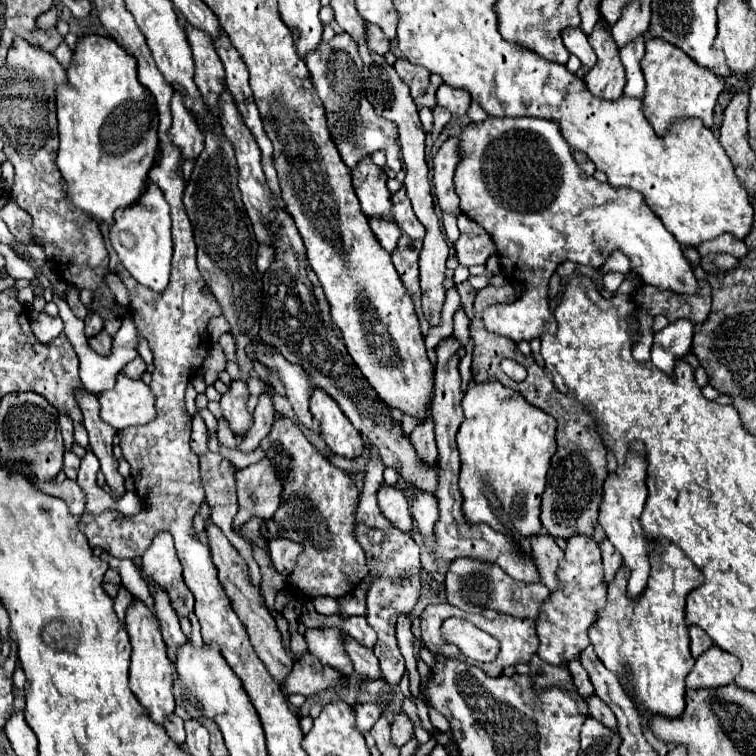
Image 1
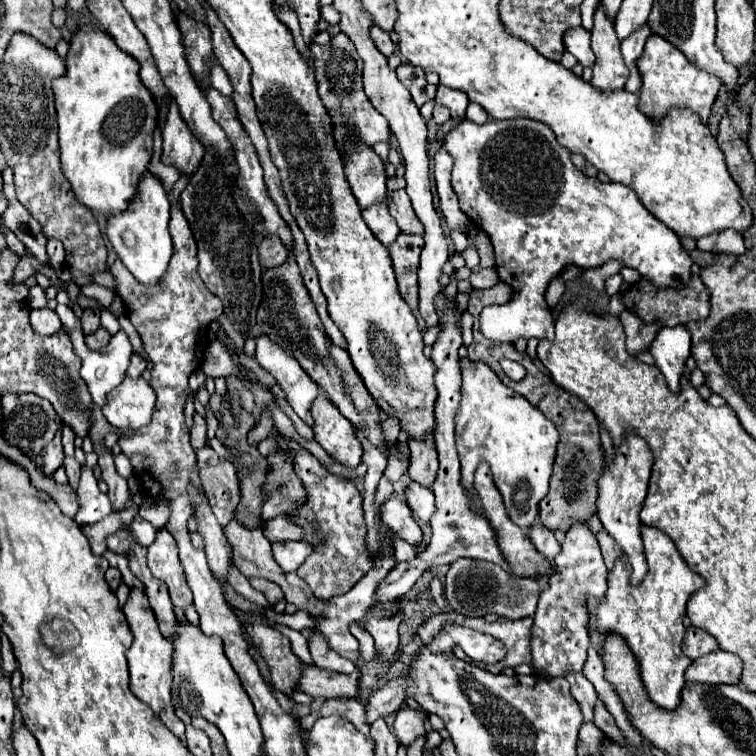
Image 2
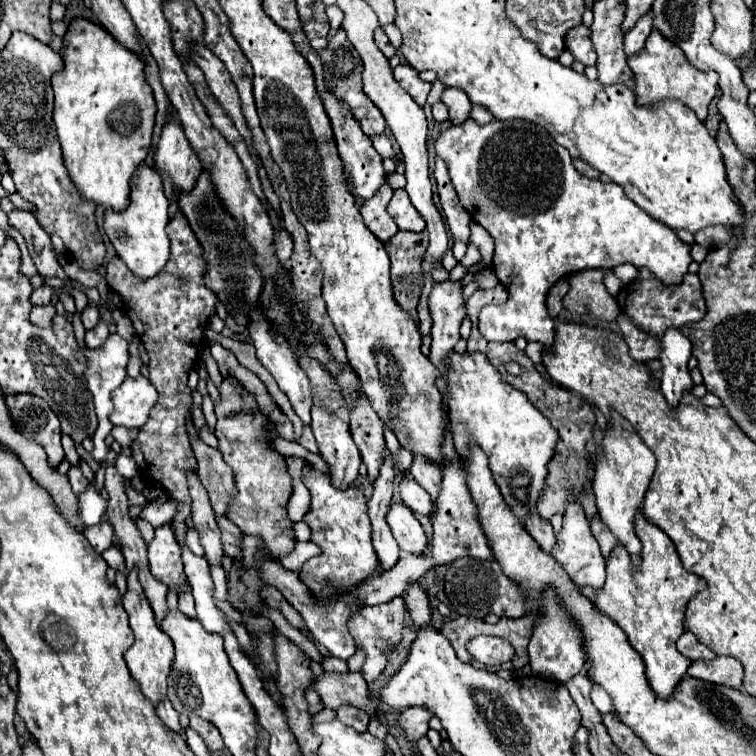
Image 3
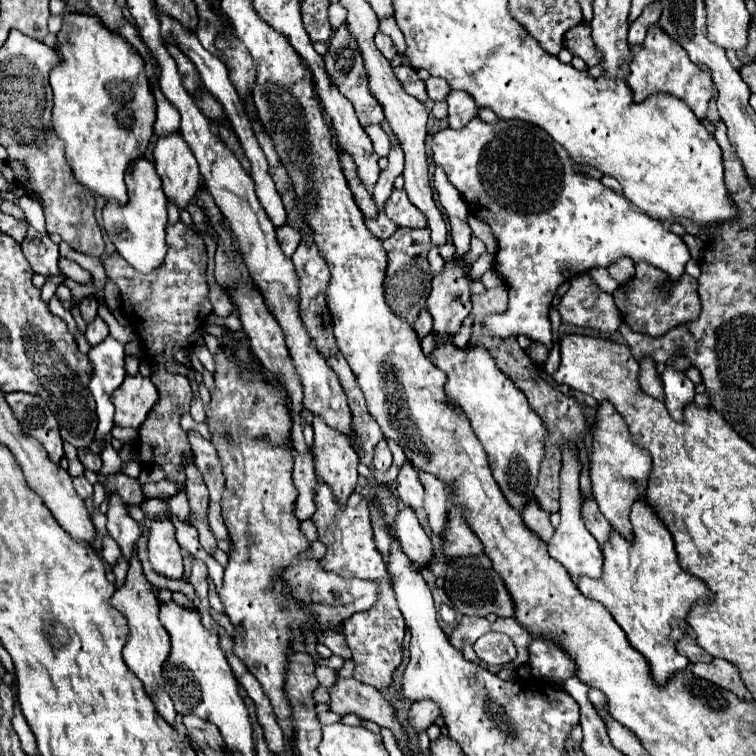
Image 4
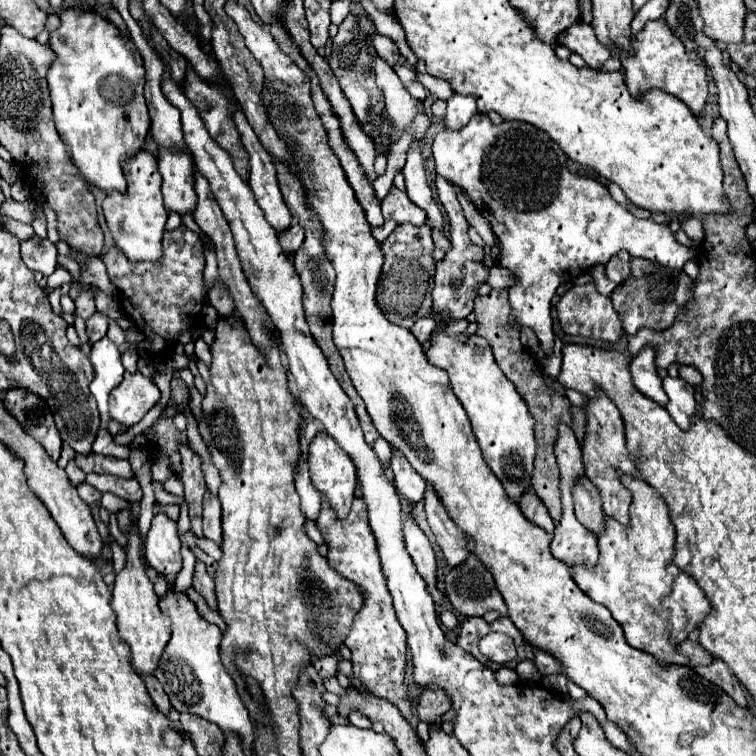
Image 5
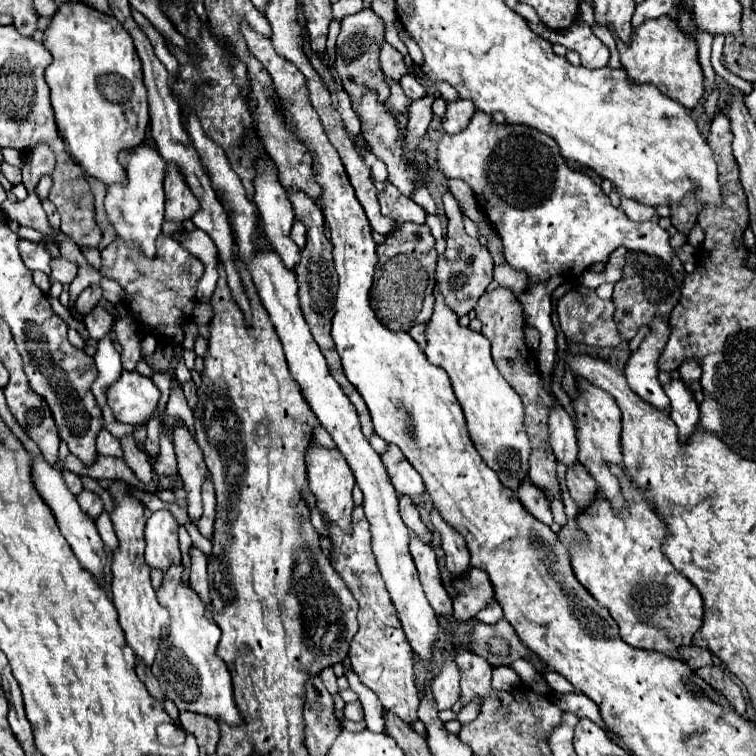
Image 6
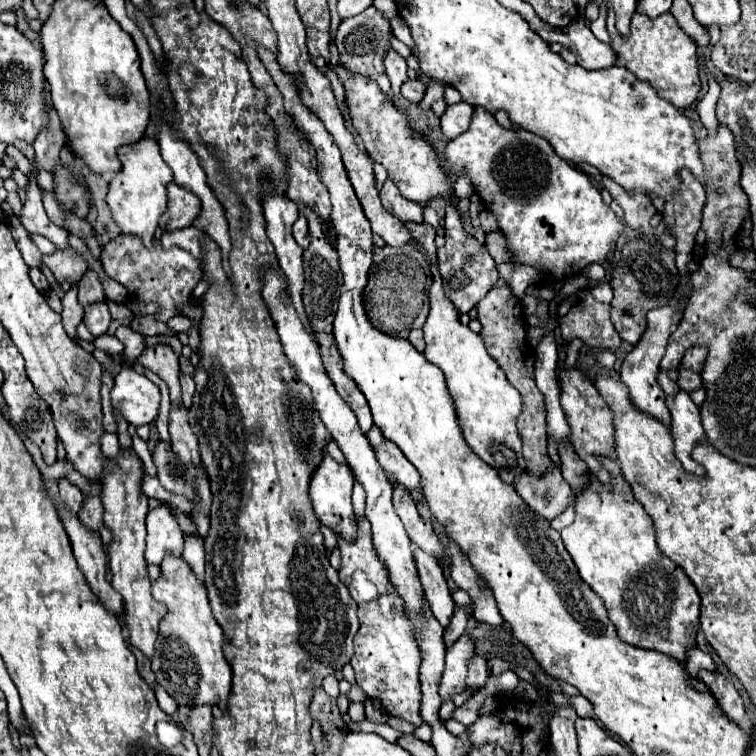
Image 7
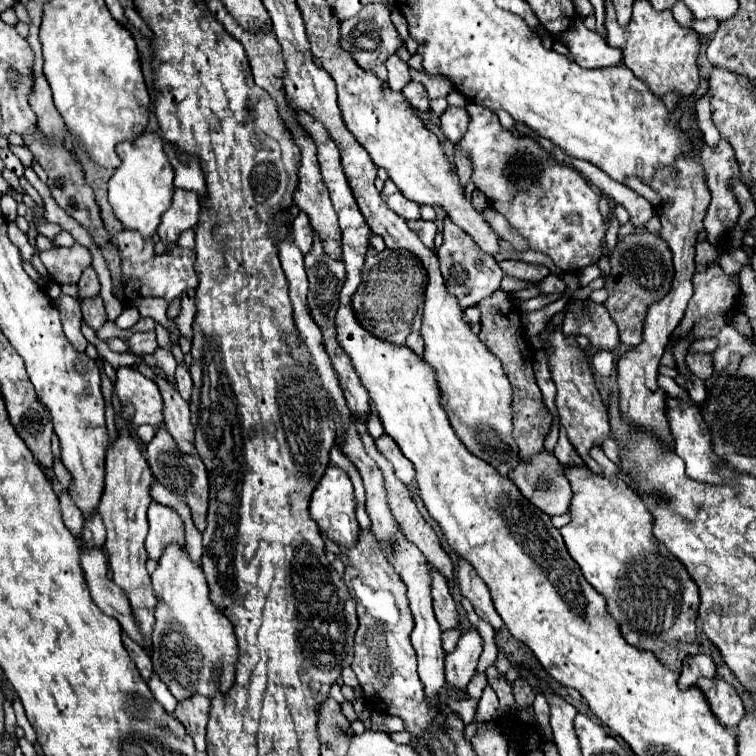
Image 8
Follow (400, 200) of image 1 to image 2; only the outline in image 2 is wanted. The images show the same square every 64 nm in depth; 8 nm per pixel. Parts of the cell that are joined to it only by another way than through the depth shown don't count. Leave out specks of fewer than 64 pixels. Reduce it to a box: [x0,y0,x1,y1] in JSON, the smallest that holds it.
[388,190,424,236]

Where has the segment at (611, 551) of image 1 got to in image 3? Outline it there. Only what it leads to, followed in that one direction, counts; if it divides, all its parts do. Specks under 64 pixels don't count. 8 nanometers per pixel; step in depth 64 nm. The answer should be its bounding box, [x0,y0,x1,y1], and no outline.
[590,516,616,558]

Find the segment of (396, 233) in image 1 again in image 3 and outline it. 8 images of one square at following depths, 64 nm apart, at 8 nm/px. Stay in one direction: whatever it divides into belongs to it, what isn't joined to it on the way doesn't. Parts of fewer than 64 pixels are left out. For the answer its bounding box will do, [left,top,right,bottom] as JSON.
[362,182,398,242]

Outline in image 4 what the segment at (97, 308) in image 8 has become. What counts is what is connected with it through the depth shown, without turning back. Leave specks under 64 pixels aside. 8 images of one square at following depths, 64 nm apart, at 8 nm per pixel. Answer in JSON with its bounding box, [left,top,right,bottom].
[86,318,108,346]

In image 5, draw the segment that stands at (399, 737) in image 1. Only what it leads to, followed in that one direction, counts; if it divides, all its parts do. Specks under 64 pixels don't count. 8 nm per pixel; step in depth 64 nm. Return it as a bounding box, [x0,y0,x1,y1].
[416,684,452,724]

